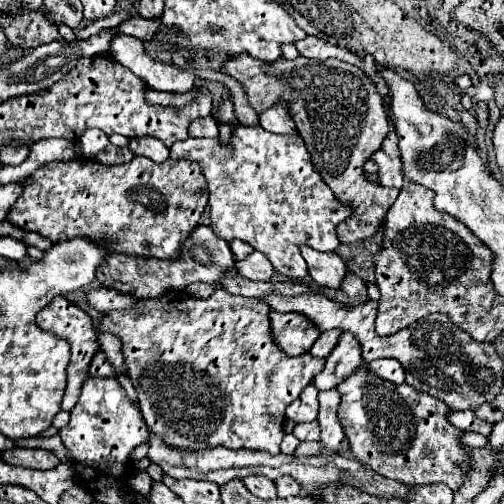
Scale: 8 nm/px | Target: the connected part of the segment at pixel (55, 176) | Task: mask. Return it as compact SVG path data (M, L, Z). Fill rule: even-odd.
M136 156L128 164L106 166L90 158L74 158L68 162L50 162L22 180L22 194L6 214L6 220L14 226L30 232L38 232L52 242L70 240L76 236L108 238L112 252L130 256L154 256L154 258L178 258L184 238L198 226L200 214L208 204L208 186L202 170L190 160L164 160L162 164L150 158Z

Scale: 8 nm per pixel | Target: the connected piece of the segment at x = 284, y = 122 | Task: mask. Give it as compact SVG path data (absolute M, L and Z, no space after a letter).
M276 104L270 110L264 110L260 114L260 126L274 134L296 134L296 128L294 128L294 122L290 120L286 104Z

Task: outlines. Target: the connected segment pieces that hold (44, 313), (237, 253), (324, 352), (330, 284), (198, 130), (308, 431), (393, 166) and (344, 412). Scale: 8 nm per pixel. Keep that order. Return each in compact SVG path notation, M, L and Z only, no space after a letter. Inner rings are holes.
M54 296L52 302L48 306L44 306L38 314L36 314L36 324L40 328L48 328L52 330L54 334L58 334L62 340L66 340L72 348L72 358L70 358L70 364L68 364L68 384L66 384L66 394L64 394L64 400L62 400L62 410L72 410L74 404L78 402L78 396L80 396L80 388L84 384L84 380L88 378L88 366L90 366L90 360L94 358L96 352L100 352L100 344L98 344L98 338L96 338L96 328L90 320L90 316L80 310L78 306L74 306L72 302L68 302L66 298L62 296Z
M232 240L230 242L230 250L232 250L232 254L234 254L236 260L244 260L252 252L252 248L248 244L242 244L240 240Z
M339 329L322 332L316 342L314 342L314 346L310 348L309 353L314 354L314 356L320 356L320 358L326 358L334 350L334 346L336 346L341 334L342 331Z
M302 246L302 256L308 264L310 278L320 286L320 288L340 288L348 264L344 258L340 258L336 252L318 252L310 246Z
M212 116L196 118L188 128L192 138L214 138L218 136L218 122Z
M316 420L314 422L308 422L308 424L296 424L294 434L300 440L320 440L320 426L318 426Z
M378 150L372 160L378 164L378 180L382 186L394 186L402 188L404 186L404 176L402 176L402 164L398 156L388 156L384 150Z
M360 366L338 390L342 392L338 418L356 460L370 466L380 476L408 486L444 482L456 490L462 484L470 456L458 440L462 430L446 420L450 408L446 408L442 400L426 396L408 384L386 384L370 376L366 366Z

